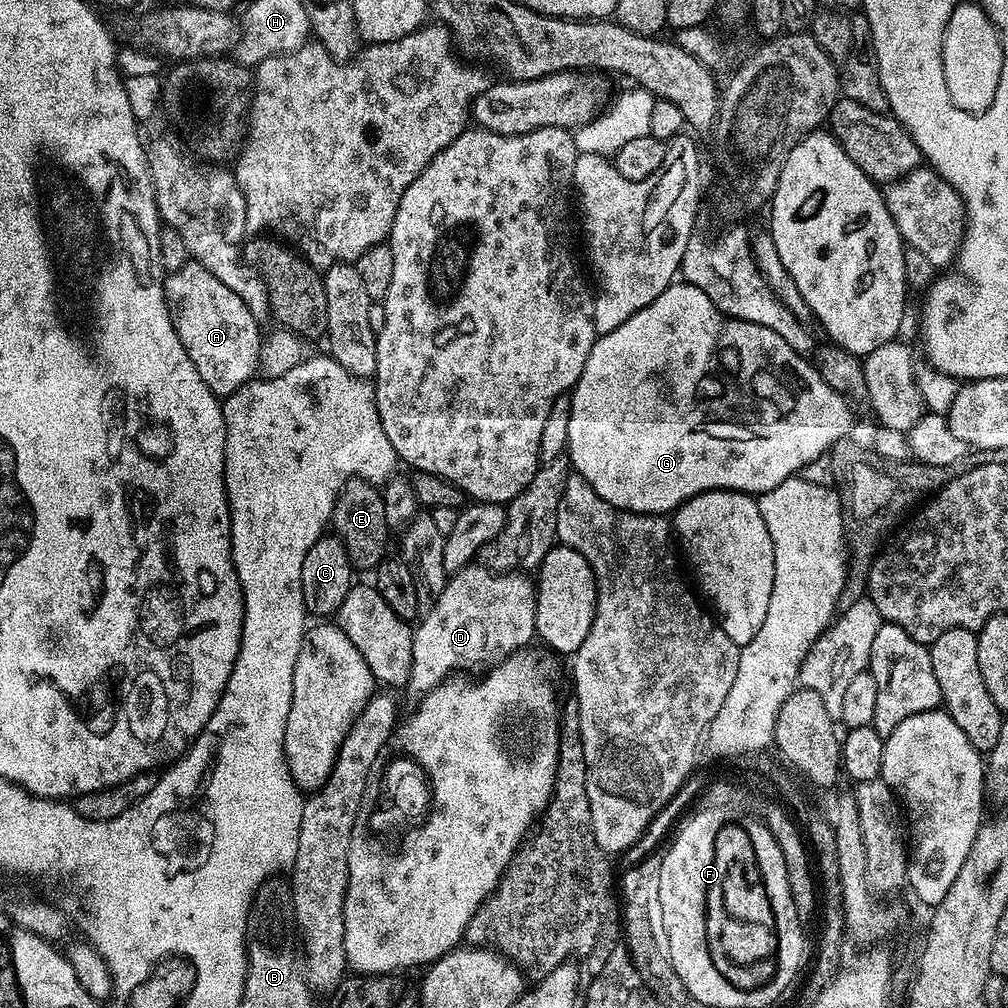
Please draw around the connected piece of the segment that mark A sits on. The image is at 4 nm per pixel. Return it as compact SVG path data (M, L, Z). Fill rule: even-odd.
M195 262L171 269L164 278L164 301L168 304L174 330L190 354L190 362L194 362L202 382L206 382L215 396L233 396L257 375L261 325L254 314L246 310L246 302L242 302L230 286L218 282L210 270Z

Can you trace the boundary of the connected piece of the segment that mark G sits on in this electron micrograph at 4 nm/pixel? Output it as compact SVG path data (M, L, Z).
M674 282L650 306L638 310L622 326L597 335L594 346L590 350L590 358L586 358L586 366L582 366L582 374L578 382L570 390L570 434L568 435L567 459L580 476L610 506L620 508L624 512L642 512L645 514L672 514L681 504L694 499L703 492L731 490L745 494L759 494L766 490L774 490L782 482L801 471L803 464L812 464L820 455L827 453L833 444L845 439L852 428L853 405L834 388L824 381L819 368L811 359L800 356L782 334L774 334L761 324L730 318L727 312L719 312L698 290L698 286Z

